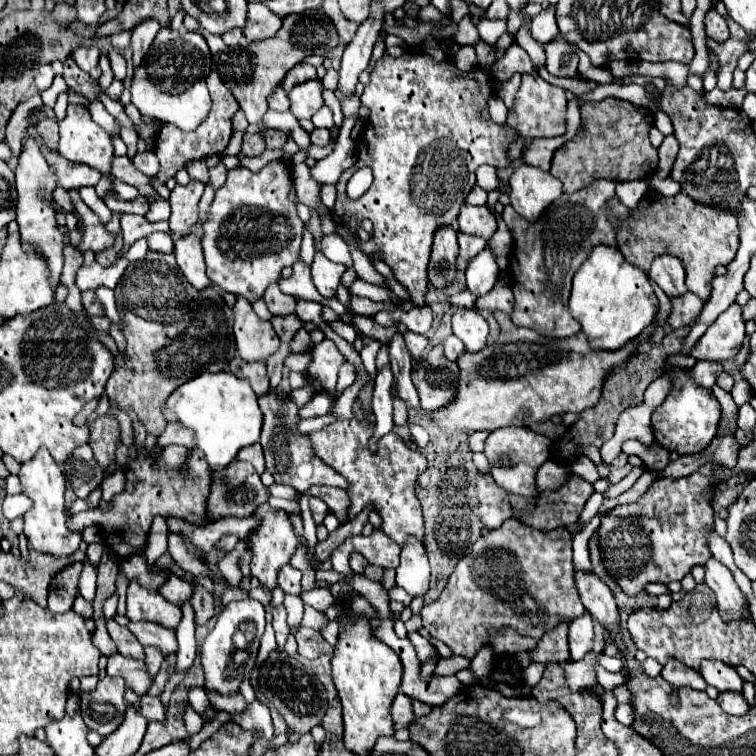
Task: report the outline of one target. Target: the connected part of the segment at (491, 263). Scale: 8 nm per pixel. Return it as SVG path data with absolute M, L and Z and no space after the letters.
M486 246L480 254L476 254L476 258L472 258L472 262L466 268L468 290L476 296L484 296L494 288L496 280L498 280L496 256L490 250L490 246Z

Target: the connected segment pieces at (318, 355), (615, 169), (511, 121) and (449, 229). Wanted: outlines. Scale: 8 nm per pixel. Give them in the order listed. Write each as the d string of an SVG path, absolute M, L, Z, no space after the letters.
M324 339L320 344L314 345L312 354L314 360L310 368L304 372L308 384L314 388L316 394L334 394L338 368L342 366L344 356L330 339Z
M606 98L602 102L586 102L580 106L582 134L564 142L552 158L550 174L562 182L564 192L576 192L598 178L626 182L642 180L656 172L658 150L652 148L648 132L654 124L654 116L648 108L638 108L626 100Z
M522 74L520 90L516 92L514 110L508 114L508 126L518 130L518 138L508 150L510 162L516 162L520 158L520 152L524 150L524 140L532 138L552 138L562 136L566 132L566 96L562 88L556 88L542 80L538 74Z
M442 226L434 234L432 256L428 264L428 280L436 290L450 286L456 278L458 256L458 232L454 226Z

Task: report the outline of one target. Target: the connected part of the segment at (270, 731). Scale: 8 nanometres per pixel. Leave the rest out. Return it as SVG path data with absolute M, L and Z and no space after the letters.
M258 700L248 704L246 712L232 714L232 716L234 716L234 722L240 722L240 726L244 726L246 730L258 730L258 732L264 734L264 738L272 738L274 736L274 726L272 726L270 712Z

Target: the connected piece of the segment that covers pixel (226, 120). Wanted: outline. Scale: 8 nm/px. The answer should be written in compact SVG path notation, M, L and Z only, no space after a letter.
M212 70L206 78L208 82L208 90L210 90L210 96L212 96L212 110L210 110L210 116L192 132L182 132L178 126L172 126L172 124L164 124L158 132L158 138L156 138L156 146L154 146L154 152L156 156L160 158L160 172L158 172L158 180L160 182L166 182L170 180L172 176L176 176L176 172L180 168L184 168L190 160L202 160L210 154L220 154L230 136L232 136L232 122L230 118L234 116L234 112L238 110L238 102L236 98L232 96L232 92L226 88L226 84L220 80L218 72Z

